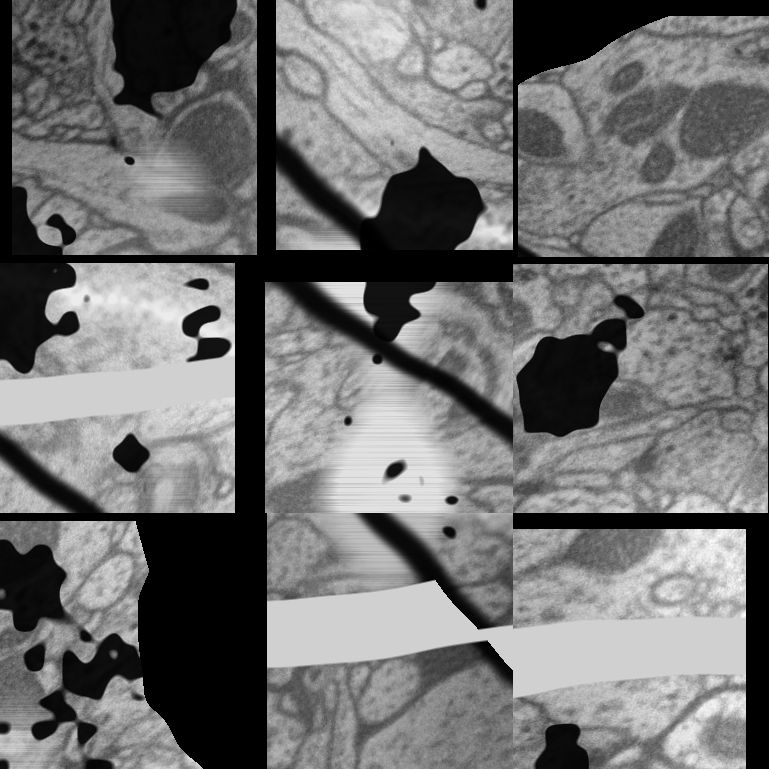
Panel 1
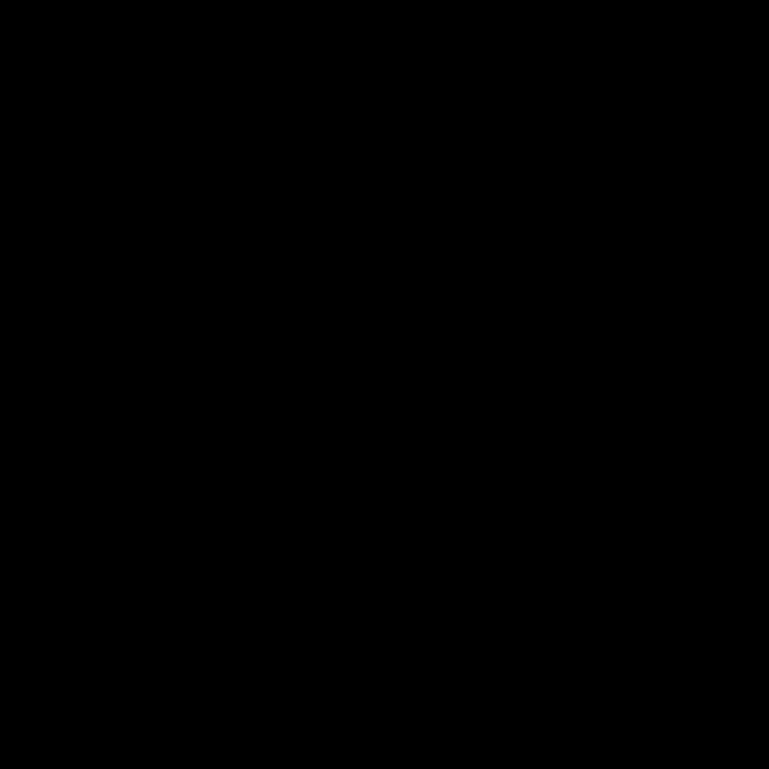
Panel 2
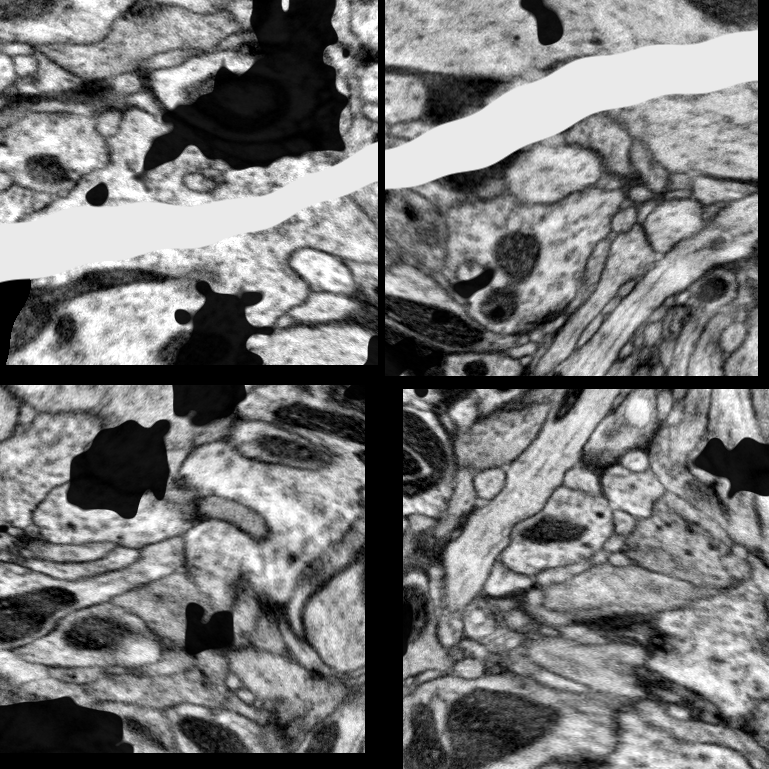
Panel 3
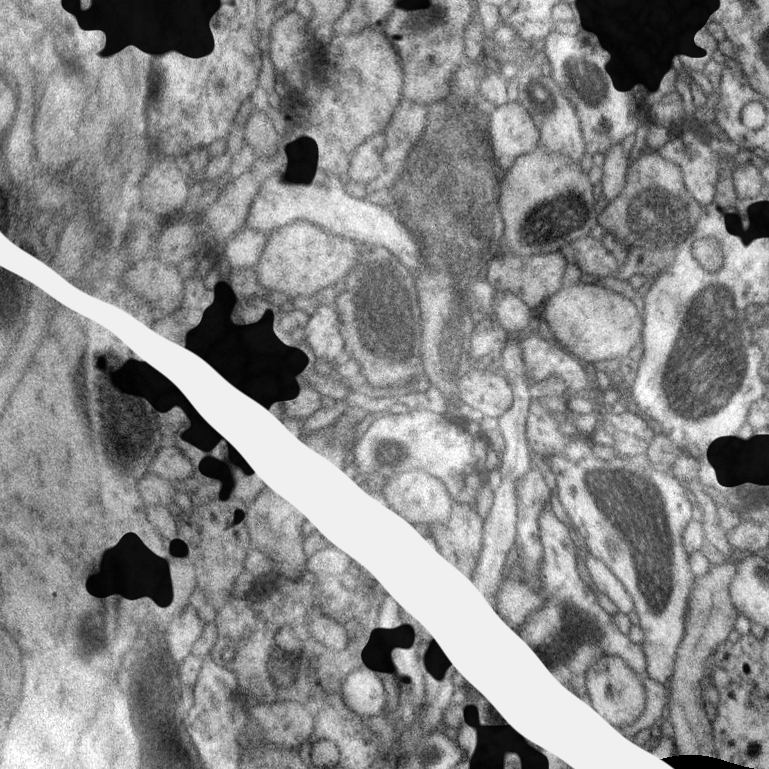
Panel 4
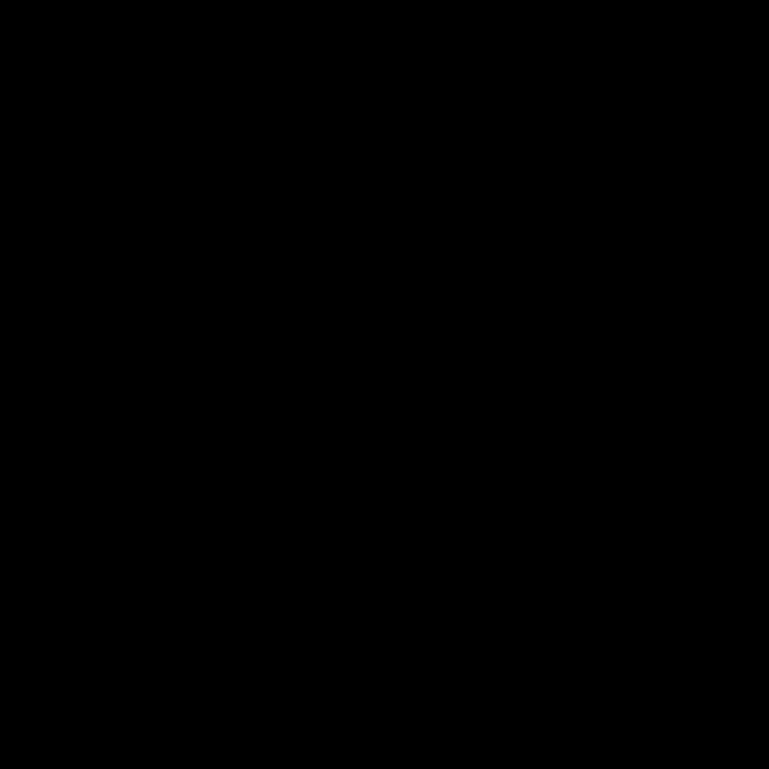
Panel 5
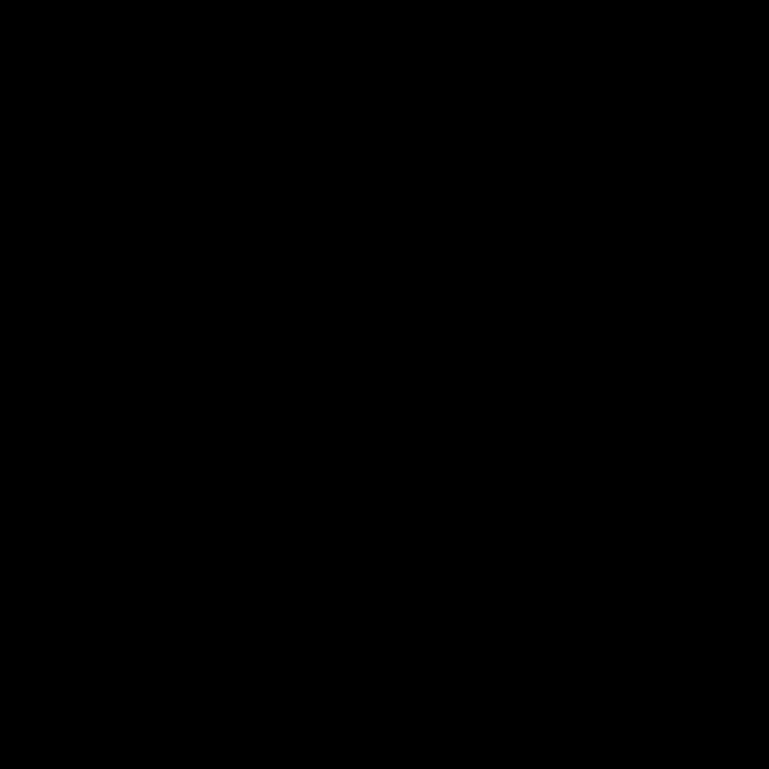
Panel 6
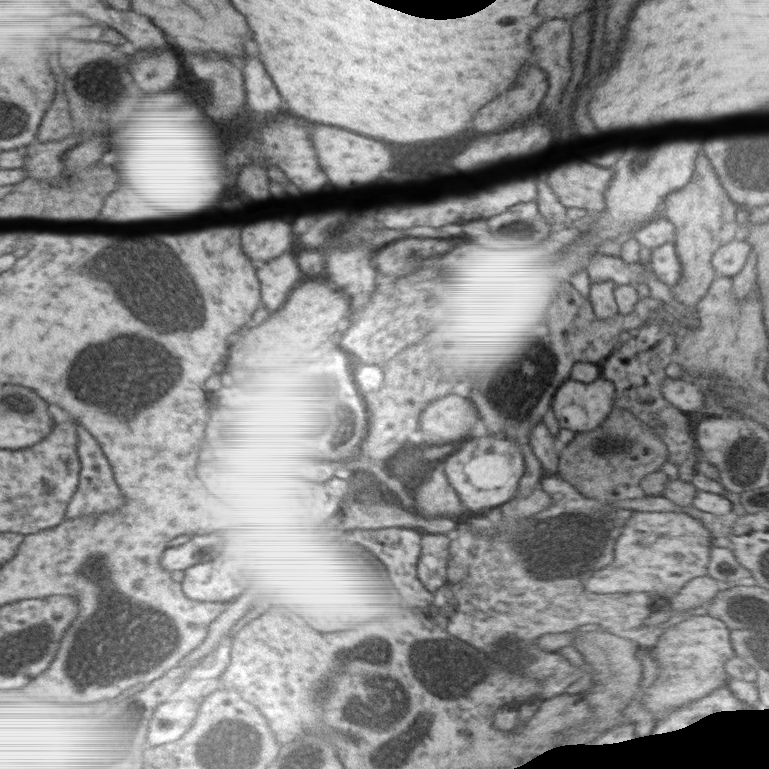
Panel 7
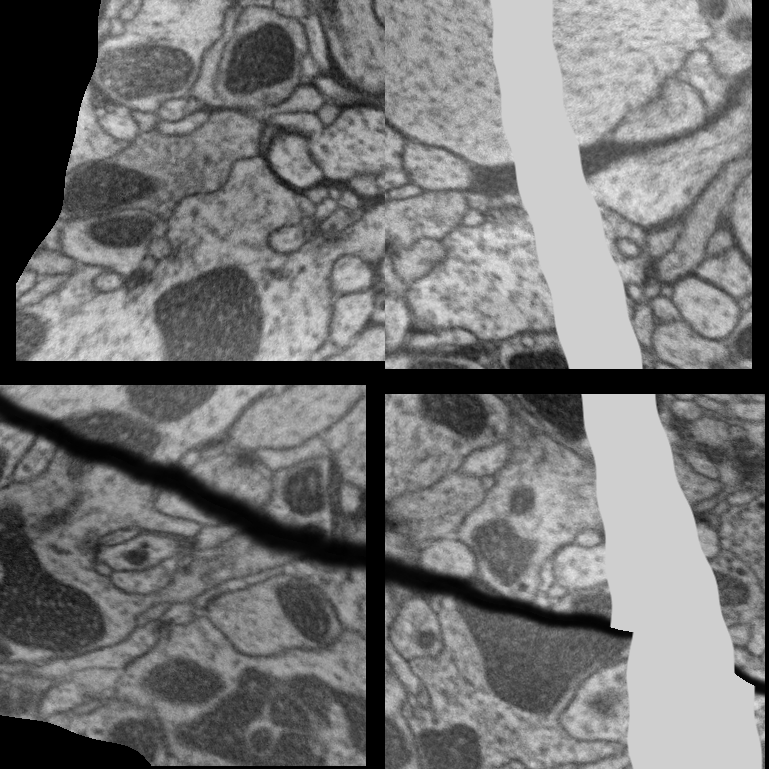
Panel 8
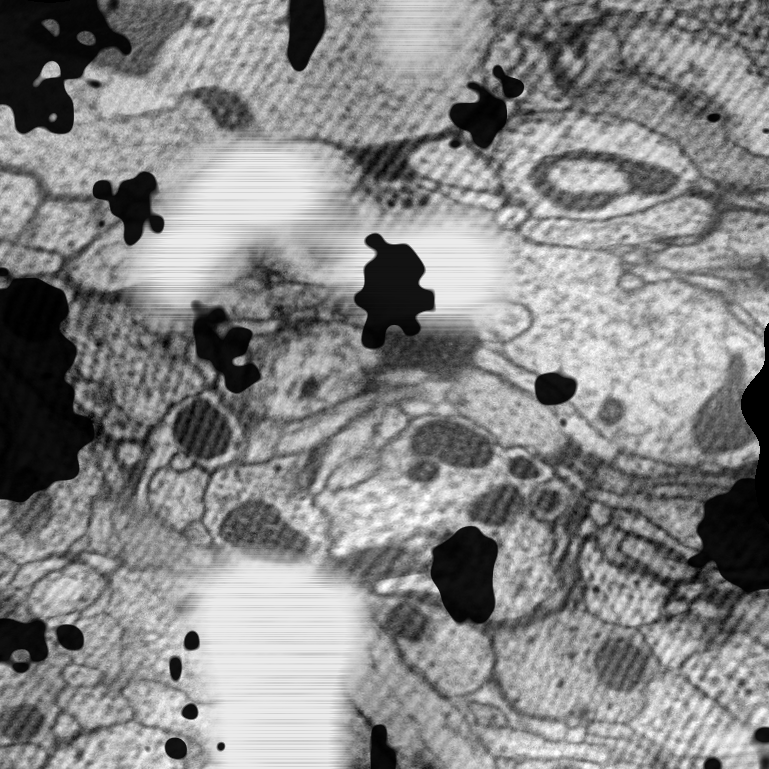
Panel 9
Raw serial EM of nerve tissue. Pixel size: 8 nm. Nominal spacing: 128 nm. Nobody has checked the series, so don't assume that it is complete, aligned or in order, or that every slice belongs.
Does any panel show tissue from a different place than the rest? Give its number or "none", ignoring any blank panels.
4

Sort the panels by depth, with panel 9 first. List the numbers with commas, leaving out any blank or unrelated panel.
9, 3, 1, 7, 8

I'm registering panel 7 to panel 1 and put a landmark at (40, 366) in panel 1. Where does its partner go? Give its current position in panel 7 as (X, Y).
(554, 99)

